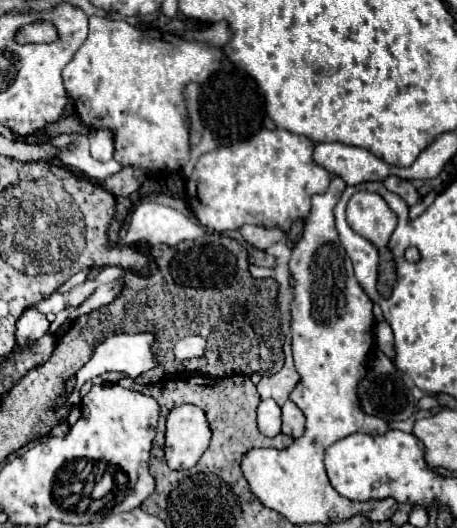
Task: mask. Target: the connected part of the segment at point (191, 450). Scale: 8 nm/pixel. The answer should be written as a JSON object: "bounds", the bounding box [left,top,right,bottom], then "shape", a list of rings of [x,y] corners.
{"bounds":[165,404,211,468],"shape":[[[185,404],[169,412],[165,434],[165,460],[169,468],[193,468],[207,450],[209,440],[211,430],[201,408]]]}

